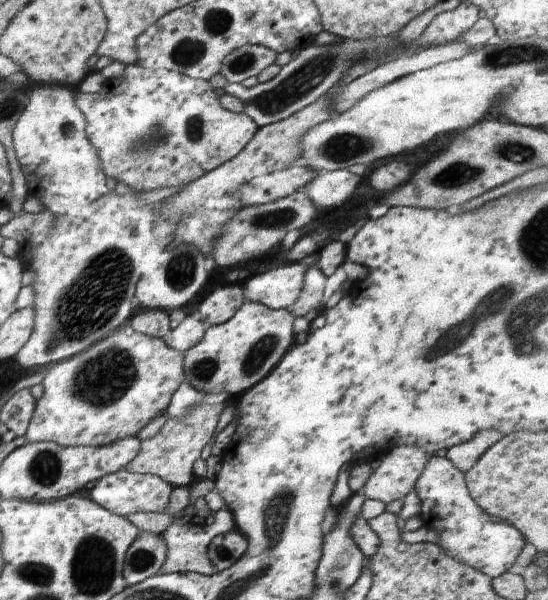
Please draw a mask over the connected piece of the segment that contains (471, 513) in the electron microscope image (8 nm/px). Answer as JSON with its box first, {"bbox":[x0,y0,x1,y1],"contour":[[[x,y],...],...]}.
{"bbox":[414,454,524,579],"contour":[[[444,454],[431,456],[426,461],[422,475],[416,480],[414,489],[420,497],[420,519],[424,527],[438,531],[440,545],[452,559],[478,569],[491,579],[510,571],[515,565],[524,545],[523,535],[510,524],[494,523],[485,511],[482,511],[468,491],[462,471],[458,471]]]}

